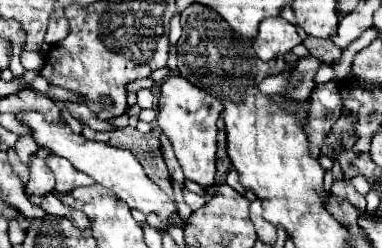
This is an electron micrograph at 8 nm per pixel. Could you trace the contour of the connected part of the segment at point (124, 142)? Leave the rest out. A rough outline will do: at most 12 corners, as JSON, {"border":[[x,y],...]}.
{"border":[[126,127],[96,133],[86,139],[128,149],[142,163],[146,175],[170,189],[160,141],[152,133]]}

